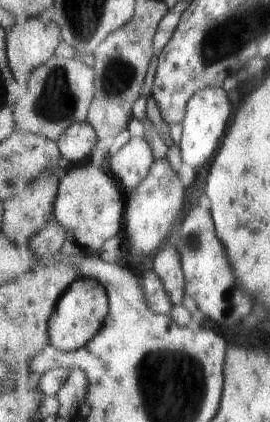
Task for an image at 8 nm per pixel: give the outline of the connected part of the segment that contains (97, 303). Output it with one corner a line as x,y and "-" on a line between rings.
82,277
65,293
50,322
52,345
63,352
86,347
106,326
109,318
109,292
98,279

